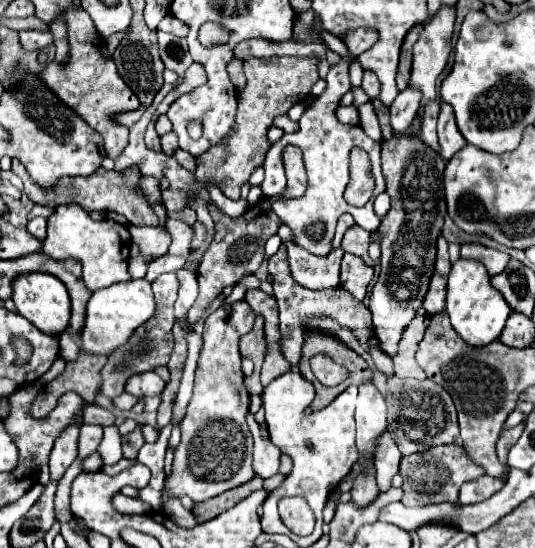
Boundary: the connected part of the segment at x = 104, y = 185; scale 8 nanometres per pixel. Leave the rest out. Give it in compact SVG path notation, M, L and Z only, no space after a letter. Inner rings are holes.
M138 166L126 168L122 174L116 170L96 170L90 176L78 176L78 178L64 178L60 180L54 190L52 190L52 208L56 208L58 204L78 204L82 206L86 212L92 210L112 210L118 214L124 214L126 220L134 226L156 226L158 224L158 216L154 214L152 206L148 202L142 200L142 196L136 192L136 182L140 178L140 170Z

